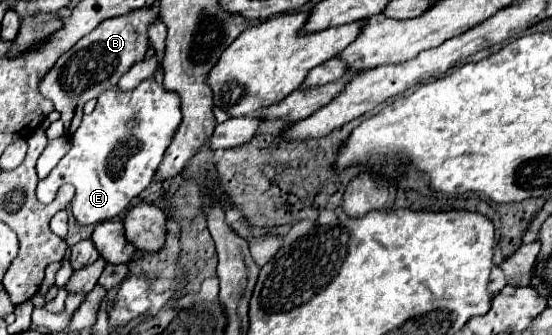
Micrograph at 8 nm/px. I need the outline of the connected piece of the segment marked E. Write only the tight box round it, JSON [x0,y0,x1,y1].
[37,79,182,225]

